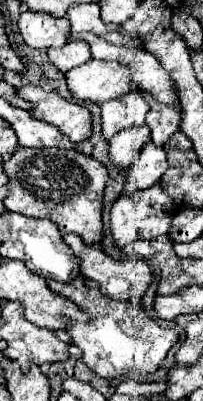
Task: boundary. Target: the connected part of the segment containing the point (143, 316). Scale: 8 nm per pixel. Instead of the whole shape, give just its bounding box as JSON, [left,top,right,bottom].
[46,276,178,378]

